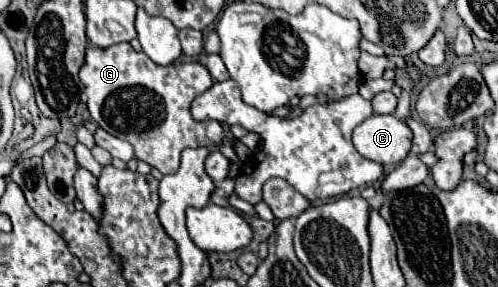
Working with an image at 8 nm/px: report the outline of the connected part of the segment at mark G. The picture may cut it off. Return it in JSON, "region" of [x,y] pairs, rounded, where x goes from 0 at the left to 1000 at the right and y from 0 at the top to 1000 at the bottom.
{"region":[[[263,150],[223,164],[175,157],[159,275],[171,303],[175,380],[187,422],[223,470],[259,491],[271,519],[271,554],[299,568],[327,610],[359,589],[371,512],[432,519],[452,477],[440,422],[396,429],[380,394],[384,352],[428,296],[416,233],[400,213],[315,226],[287,178],[271,178]]]}

